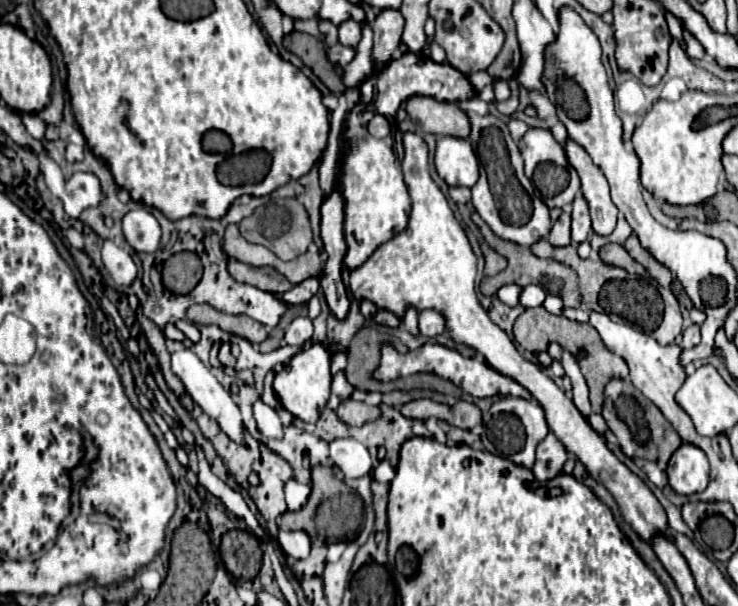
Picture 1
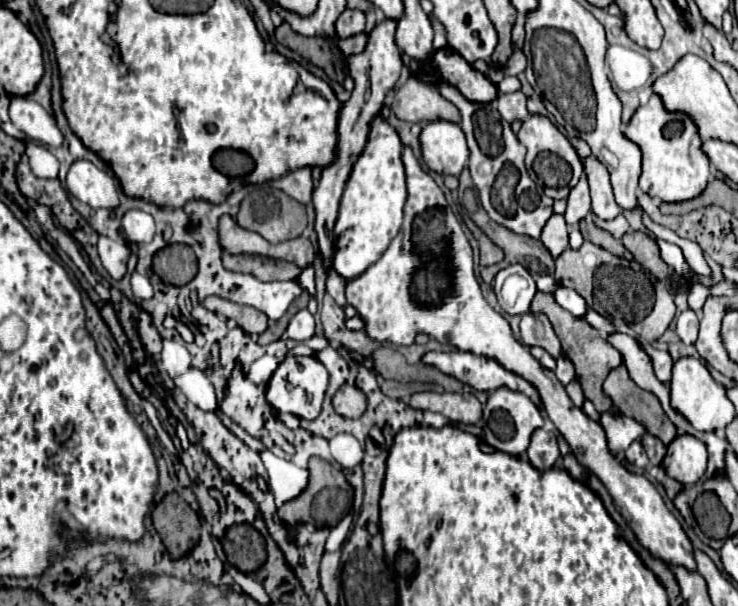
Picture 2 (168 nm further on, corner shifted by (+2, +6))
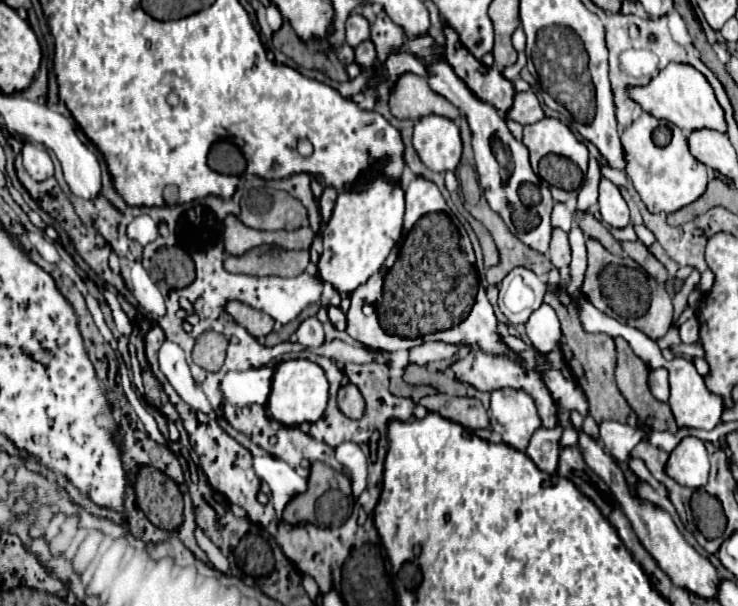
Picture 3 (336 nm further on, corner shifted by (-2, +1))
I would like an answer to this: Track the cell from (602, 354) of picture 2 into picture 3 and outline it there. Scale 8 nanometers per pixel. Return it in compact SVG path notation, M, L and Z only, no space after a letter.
M549 289L545 293L545 303L549 303L559 321L561 321L561 351L563 351L563 357L573 373L573 379L577 381L577 385L585 391L587 399L589 399L589 407L591 407L591 417L601 423L601 421L607 421L607 419L613 419L613 421L619 421L619 423L625 423L625 425L631 425L631 427L637 427L637 419L635 419L635 411L629 407L627 399L621 395L621 391L617 389L617 383L615 383L615 363L617 363L617 357L615 357L615 343L613 343L613 337L609 337L607 333L587 333L579 321L579 309L577 309L577 303L575 299L565 291L565 289Z

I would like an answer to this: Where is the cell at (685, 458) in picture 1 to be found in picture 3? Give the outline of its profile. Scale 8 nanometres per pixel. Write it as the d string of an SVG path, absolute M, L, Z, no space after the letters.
M685 437L669 455L667 475L679 485L699 489L709 477L709 455L701 439Z

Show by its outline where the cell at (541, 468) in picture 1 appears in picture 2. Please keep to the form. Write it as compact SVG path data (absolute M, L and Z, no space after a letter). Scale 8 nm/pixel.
M537 428L531 436L531 444L527 448L527 456L529 462L537 468L537 470L549 470L553 468L553 464L559 460L559 446L557 446L557 436L555 432Z

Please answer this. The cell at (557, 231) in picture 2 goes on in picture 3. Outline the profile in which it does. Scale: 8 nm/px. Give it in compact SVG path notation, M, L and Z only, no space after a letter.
M553 229L551 247L549 247L549 261L561 271L561 285L567 287L571 249L569 249L569 241L567 241L567 233L561 229Z

